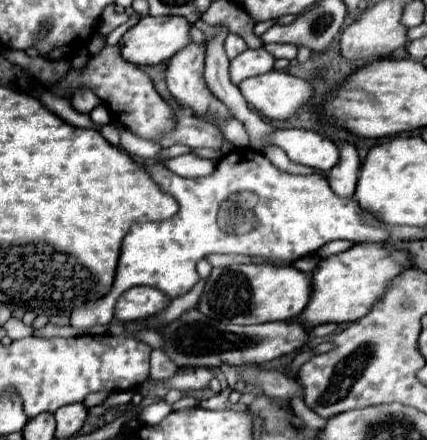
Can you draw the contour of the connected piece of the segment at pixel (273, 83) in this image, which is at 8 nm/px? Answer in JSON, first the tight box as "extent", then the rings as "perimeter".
{"extent":[239,70,311,120],"perimeter":[[[271,70],[239,84],[243,98],[265,118],[287,120],[311,98],[311,84],[287,72]]]}

